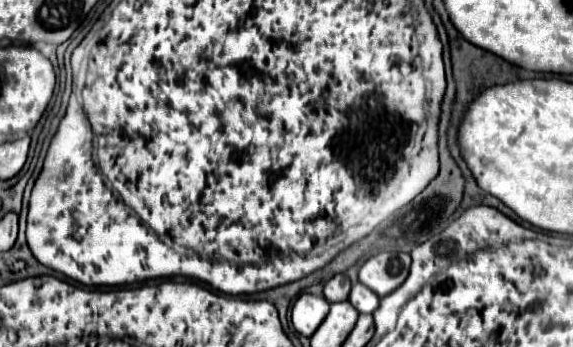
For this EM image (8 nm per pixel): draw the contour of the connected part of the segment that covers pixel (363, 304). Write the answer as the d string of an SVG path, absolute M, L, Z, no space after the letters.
M355 284L351 288L349 294L349 302L361 312L361 314L373 314L379 306L379 296L375 296L375 292L371 292L365 284Z

